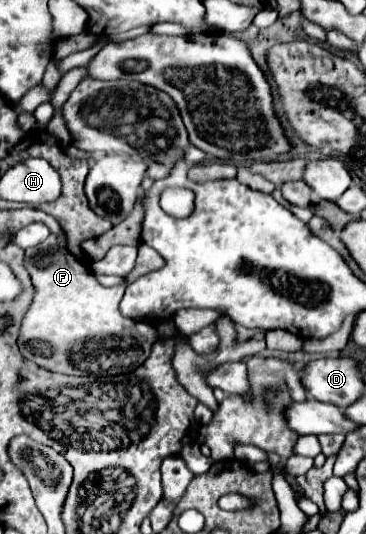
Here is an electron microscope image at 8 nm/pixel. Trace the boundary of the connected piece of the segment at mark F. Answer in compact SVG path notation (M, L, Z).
M51 240L27 248L23 264L33 280L35 294L33 294L33 304L29 306L29 310L21 320L17 346L21 350L21 356L33 360L37 366L61 374L89 376L93 374L91 370L81 370L71 364L71 346L75 342L81 342L85 338L129 336L141 342L141 350L151 350L153 344L161 340L161 334L153 324L137 324L133 320L123 318L119 312L119 302L127 286L140 276L156 271L165 264L160 254L146 244L139 245L136 265L126 276L125 281L111 288L101 286L85 264L81 264L69 250L61 250L57 242Z

